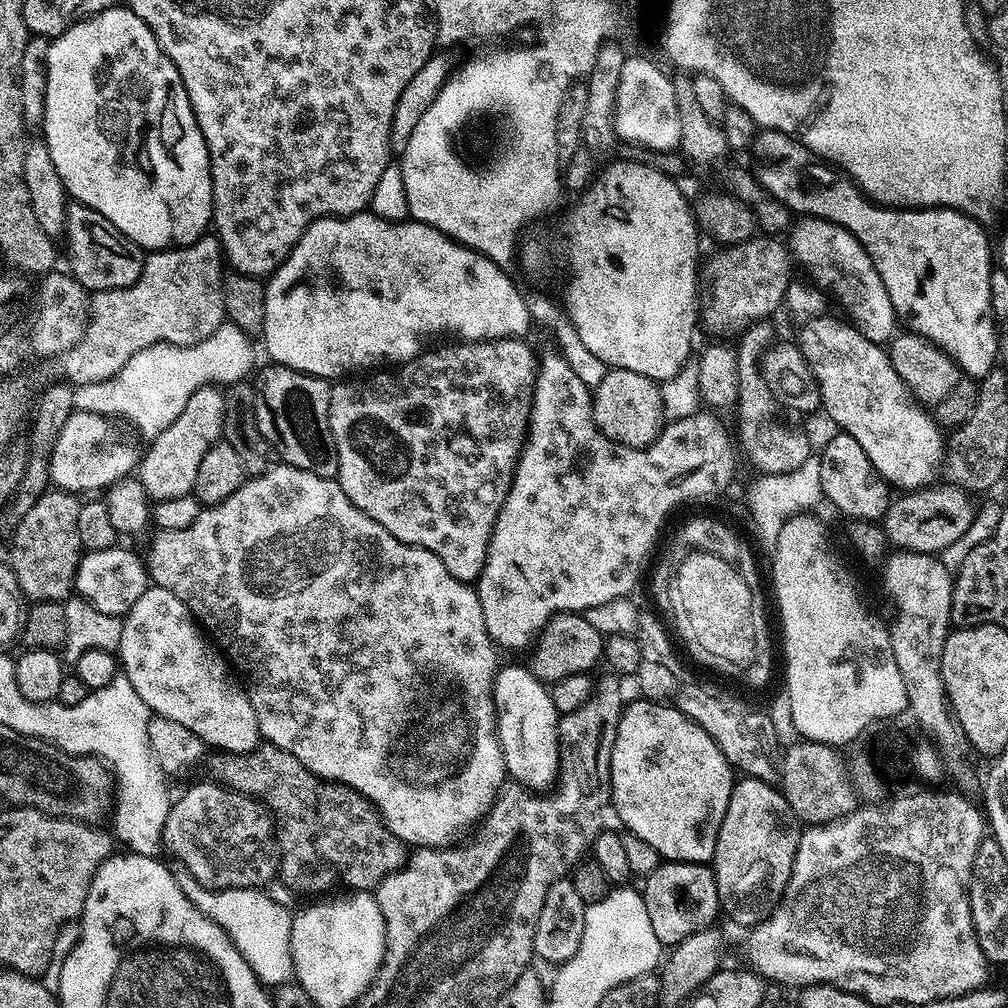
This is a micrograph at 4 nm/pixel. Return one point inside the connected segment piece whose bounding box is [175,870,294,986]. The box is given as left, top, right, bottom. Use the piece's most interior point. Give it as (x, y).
(259, 928)

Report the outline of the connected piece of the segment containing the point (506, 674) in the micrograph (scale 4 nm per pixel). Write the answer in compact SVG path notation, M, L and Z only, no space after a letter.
M501 667L492 686L496 707L496 736L504 755L504 770L524 790L548 790L560 774L560 716L552 701L551 691L543 680L527 667Z

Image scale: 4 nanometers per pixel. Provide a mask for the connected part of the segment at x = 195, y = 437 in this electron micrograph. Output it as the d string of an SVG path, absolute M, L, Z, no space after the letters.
M209 386L194 390L190 394L190 402L156 436L151 437L146 451L143 453L138 469L138 479L142 482L144 493L153 501L166 498L178 498L192 492L194 478L198 478L198 466L202 466L202 458L206 458L206 450L221 439L224 431L224 394L219 387Z

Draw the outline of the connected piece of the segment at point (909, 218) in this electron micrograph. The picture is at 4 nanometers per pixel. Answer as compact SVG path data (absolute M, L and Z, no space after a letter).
M760 130L755 135L750 147L750 155L752 154L752 164L750 163L750 171L755 176L756 181L764 187L767 192L774 194L774 198L778 198L778 202L782 202L789 210L796 208L805 208L803 211L809 216L817 216L823 220L834 222L838 226L842 226L850 234L854 234L861 246L866 250L866 254L870 258L870 262L874 266L874 270L878 270L878 274L882 278L882 286L886 286L886 294L890 294L890 302L896 311L896 319L907 331L917 332L920 336L925 336L932 344L937 344L946 355L952 359L954 363L960 367L961 373L968 378L983 378L991 371L998 360L998 324L994 319L991 310L991 294L990 294L990 278L994 267L994 260L988 257L988 236L985 229L977 220L973 220L971 216L964 215L954 208L922 208L919 210L901 210L899 208L889 208L881 206L868 199L855 183L847 175L837 174L827 163L821 162L815 152L811 152L801 140L795 136L787 136L784 132L774 132L771 130Z

